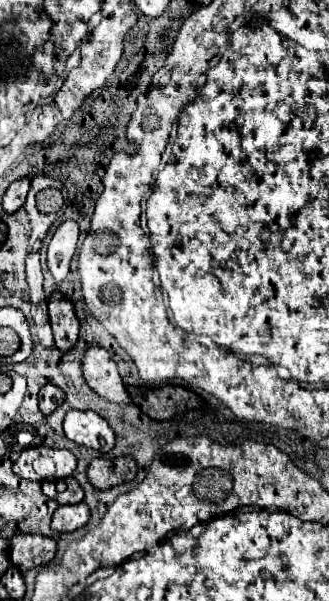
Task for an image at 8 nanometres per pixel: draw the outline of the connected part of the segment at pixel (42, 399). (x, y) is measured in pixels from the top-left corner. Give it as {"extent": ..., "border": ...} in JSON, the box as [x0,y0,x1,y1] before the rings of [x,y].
{"extent":[39,385,65,415],"border":[[[45,385],[41,391],[39,391],[39,409],[43,415],[49,415],[53,413],[61,403],[63,403],[65,395],[63,391],[57,387],[57,385]]]}

